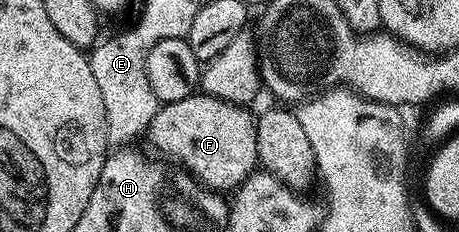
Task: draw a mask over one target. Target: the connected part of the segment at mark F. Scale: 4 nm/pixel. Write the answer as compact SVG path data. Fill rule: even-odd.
M193 93L182 101L163 104L159 110L146 127L149 141L170 162L181 163L186 170L193 171L208 186L205 188L209 192L220 193L223 187L235 188L245 176L257 170L256 119L247 106Z

